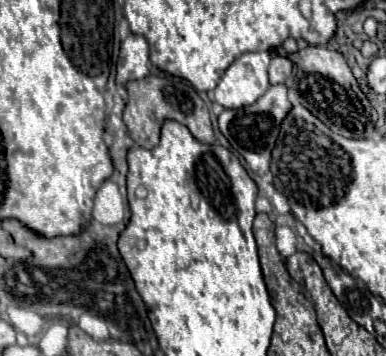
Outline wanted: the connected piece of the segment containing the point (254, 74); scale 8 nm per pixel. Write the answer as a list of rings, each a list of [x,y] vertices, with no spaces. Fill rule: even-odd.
[[[248,52],[234,60],[214,90],[216,102],[230,110],[254,104],[270,86],[266,72],[270,58],[270,52]]]

